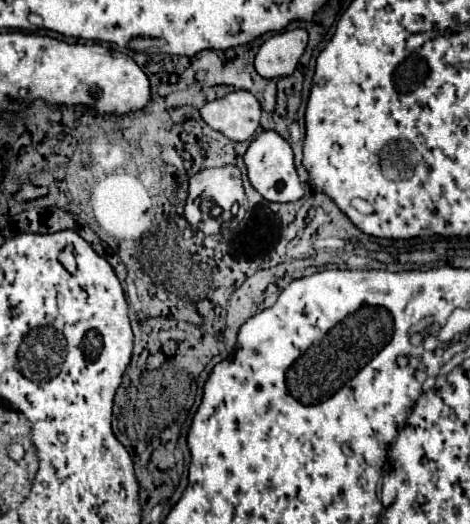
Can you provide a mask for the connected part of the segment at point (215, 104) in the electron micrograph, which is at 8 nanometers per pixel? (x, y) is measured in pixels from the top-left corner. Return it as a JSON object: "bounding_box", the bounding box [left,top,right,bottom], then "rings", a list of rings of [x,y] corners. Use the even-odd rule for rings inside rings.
{"bounding_box":[199,91,261,141],"rings":[[[233,91],[223,99],[205,103],[199,109],[201,119],[235,141],[253,137],[261,119],[261,105],[249,91]]]}

